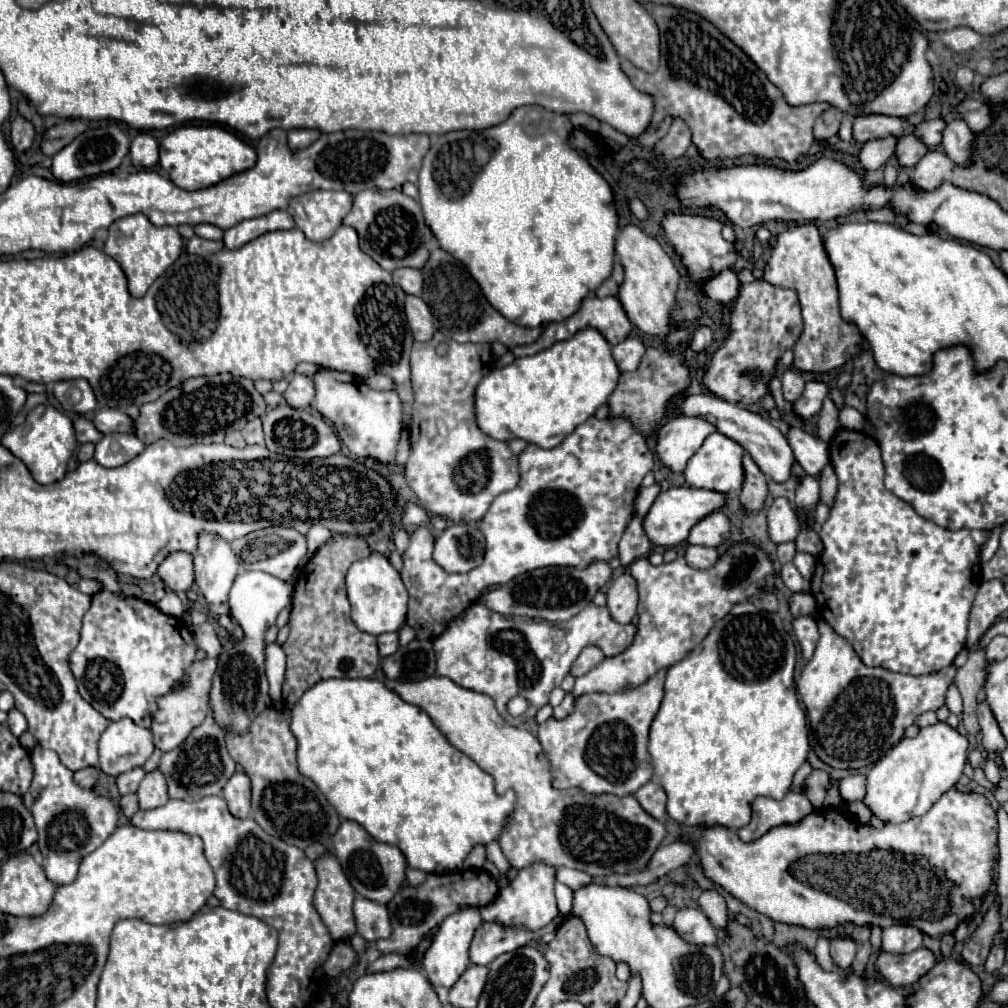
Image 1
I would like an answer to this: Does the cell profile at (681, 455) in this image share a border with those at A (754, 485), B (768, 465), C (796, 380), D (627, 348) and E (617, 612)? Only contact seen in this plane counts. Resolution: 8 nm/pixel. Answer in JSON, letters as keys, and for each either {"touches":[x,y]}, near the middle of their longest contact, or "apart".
{"A":"apart","B":{"touches":[701,418]},"C":"apart","D":"apart","E":"apart"}

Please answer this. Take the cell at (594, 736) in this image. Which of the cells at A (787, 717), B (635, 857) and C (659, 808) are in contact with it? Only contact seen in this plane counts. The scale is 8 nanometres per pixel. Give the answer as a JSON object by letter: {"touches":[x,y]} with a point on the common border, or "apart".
{"A":{"touches":[651,725]},"B":{"touches":[572,787]},"C":{"touches":[641,786]}}

